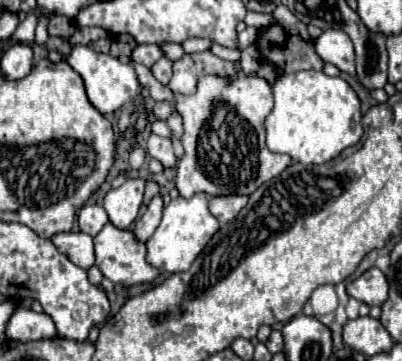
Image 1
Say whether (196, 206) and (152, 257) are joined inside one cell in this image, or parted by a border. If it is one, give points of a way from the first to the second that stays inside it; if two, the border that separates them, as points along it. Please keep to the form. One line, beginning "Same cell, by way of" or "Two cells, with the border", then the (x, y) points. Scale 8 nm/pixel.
Same cell, by way of (182, 229), (171, 231), (165, 252)

